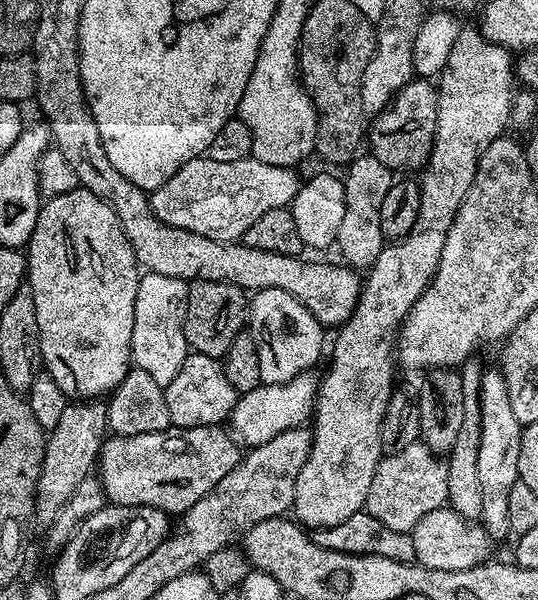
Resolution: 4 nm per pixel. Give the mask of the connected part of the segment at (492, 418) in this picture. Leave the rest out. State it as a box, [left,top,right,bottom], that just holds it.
[478,367,522,543]

